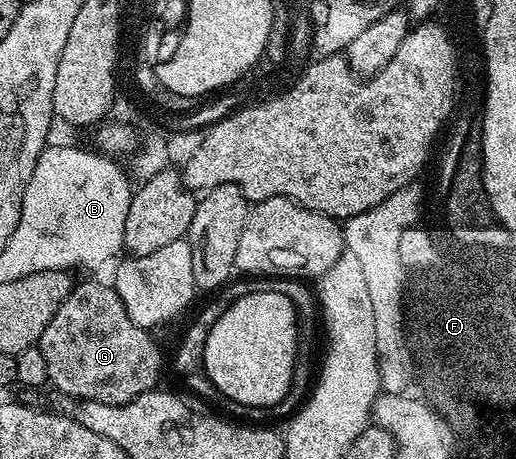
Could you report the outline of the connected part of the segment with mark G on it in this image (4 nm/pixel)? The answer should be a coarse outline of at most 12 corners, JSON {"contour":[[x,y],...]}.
{"contour":[[83,281],[37,347],[71,399],[124,405],[163,353],[110,284]]}

